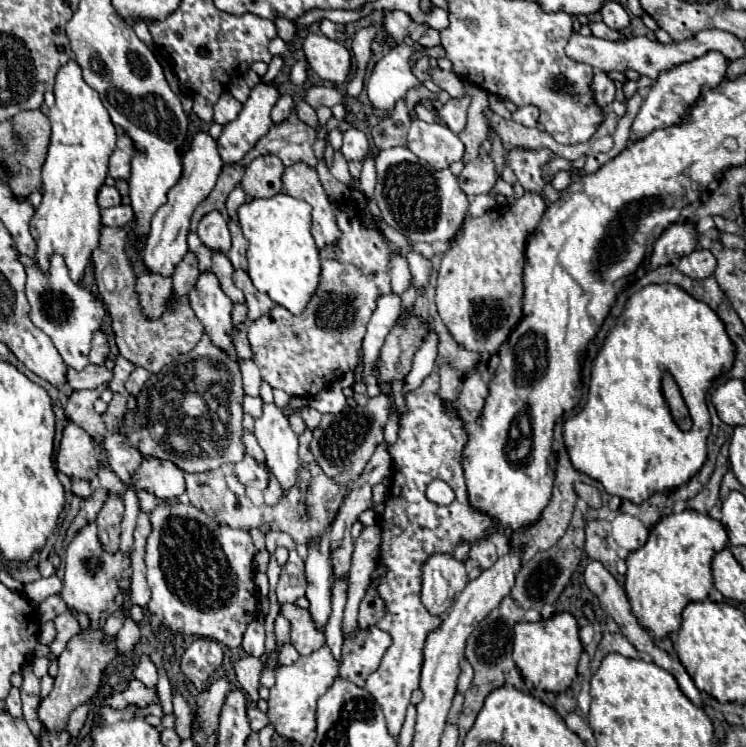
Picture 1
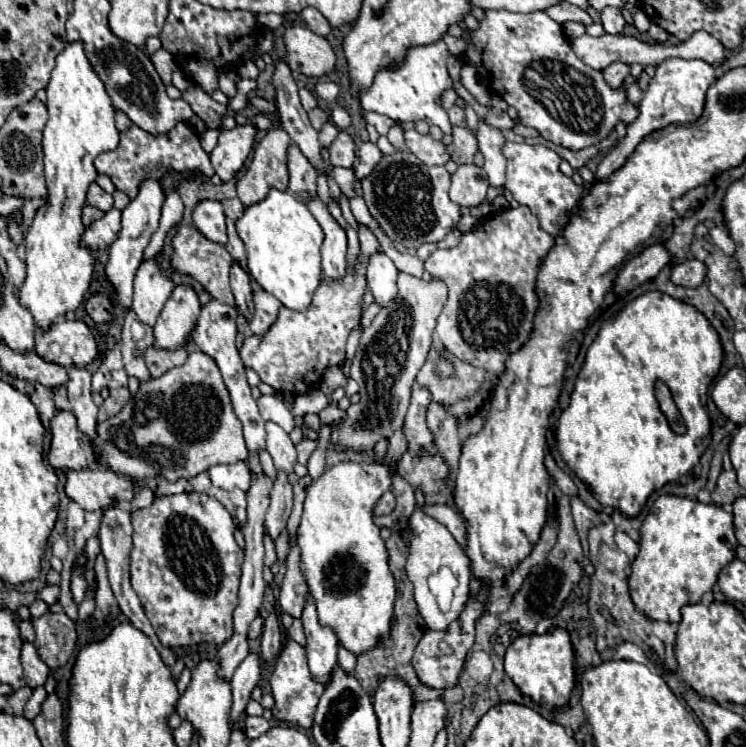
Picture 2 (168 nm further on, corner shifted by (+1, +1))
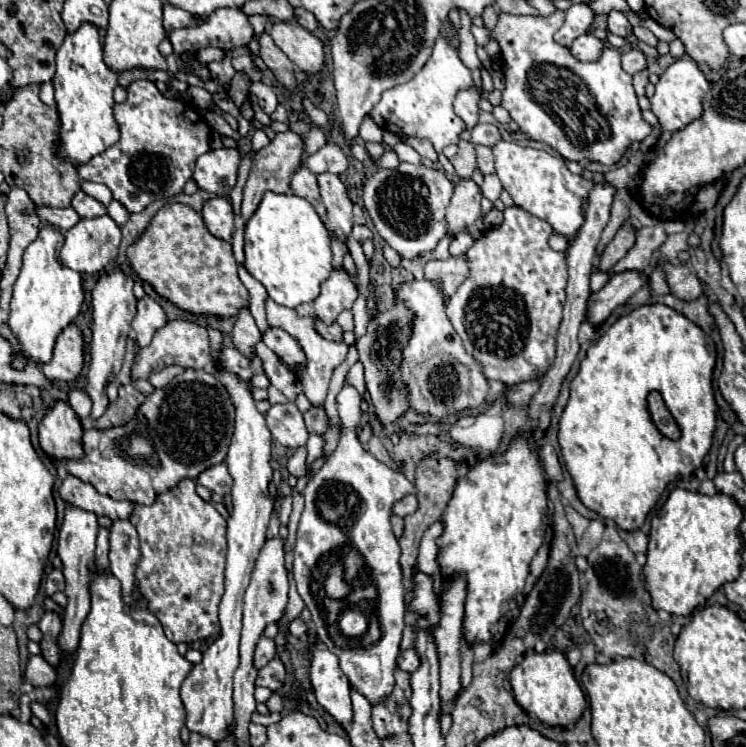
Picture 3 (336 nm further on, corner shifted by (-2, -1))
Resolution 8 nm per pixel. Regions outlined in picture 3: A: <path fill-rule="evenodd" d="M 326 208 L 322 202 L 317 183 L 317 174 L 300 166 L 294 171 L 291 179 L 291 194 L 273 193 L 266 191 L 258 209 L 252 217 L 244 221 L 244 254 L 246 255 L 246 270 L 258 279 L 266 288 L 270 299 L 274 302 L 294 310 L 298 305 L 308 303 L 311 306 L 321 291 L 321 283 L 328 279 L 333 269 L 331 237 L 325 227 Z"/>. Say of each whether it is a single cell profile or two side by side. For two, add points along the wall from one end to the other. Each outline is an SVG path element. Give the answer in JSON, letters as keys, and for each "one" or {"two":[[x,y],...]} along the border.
{"A":{"two":[[291,194],[301,196],[323,221]]}}

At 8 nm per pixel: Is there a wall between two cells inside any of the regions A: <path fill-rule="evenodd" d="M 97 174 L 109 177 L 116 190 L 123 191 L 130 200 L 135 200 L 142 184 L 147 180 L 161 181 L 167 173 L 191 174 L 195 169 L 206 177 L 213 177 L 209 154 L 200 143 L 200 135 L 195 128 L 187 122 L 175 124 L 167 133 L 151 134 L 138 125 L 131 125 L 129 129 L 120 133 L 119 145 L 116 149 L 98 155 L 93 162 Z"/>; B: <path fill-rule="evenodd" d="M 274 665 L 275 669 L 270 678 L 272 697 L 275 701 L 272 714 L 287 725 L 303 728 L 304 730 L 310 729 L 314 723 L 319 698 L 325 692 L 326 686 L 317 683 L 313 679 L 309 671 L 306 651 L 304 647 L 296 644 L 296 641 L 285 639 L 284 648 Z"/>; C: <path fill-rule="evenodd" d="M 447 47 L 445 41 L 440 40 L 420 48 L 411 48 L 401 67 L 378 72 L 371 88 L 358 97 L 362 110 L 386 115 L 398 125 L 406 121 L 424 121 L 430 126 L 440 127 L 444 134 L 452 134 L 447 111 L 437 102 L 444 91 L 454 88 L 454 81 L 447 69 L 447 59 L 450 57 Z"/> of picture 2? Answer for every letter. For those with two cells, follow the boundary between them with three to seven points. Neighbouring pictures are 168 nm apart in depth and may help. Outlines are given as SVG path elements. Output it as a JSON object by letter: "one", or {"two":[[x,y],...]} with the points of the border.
{"A":"one","B":"one","C":"one"}

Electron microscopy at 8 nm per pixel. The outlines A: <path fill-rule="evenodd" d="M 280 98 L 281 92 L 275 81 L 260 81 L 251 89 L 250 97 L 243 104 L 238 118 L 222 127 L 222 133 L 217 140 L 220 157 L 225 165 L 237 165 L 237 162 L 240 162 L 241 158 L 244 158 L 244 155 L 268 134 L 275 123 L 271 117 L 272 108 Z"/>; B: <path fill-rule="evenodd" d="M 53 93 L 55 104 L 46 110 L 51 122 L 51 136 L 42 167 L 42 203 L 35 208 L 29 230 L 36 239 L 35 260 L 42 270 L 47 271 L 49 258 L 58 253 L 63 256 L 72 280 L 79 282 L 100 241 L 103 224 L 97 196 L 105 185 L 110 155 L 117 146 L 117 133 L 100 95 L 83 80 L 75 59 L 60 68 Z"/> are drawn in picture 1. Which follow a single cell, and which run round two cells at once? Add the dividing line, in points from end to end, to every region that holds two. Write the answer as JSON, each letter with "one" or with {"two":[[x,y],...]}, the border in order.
{"A":"one","B":"one"}

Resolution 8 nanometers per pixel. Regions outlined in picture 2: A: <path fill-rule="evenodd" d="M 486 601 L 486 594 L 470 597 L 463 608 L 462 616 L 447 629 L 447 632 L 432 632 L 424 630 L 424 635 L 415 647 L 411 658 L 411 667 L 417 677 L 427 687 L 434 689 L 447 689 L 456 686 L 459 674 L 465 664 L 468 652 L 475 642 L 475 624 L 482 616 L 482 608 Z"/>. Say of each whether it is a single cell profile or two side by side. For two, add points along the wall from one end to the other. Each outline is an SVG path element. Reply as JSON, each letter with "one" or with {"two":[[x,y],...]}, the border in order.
{"A":"one"}

